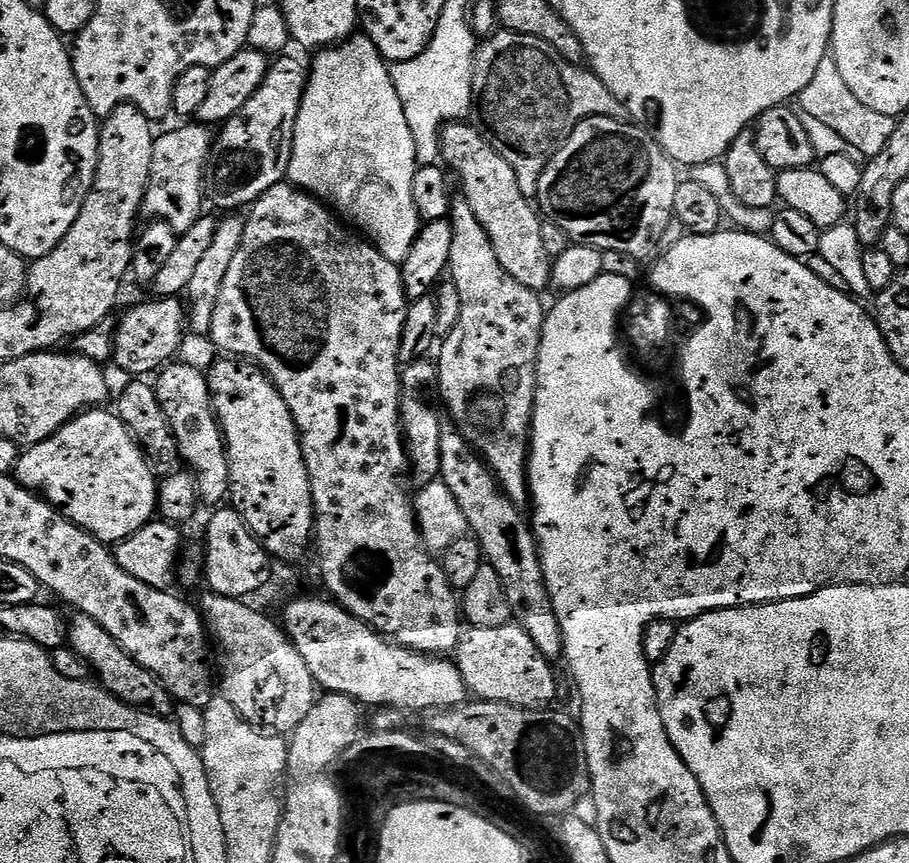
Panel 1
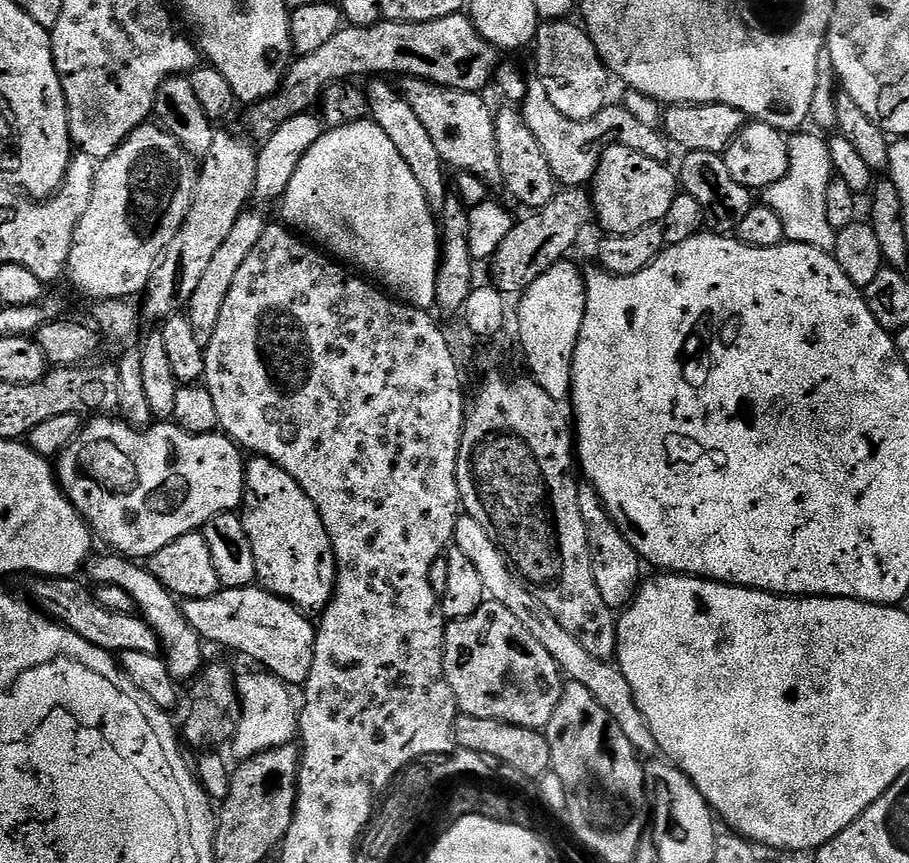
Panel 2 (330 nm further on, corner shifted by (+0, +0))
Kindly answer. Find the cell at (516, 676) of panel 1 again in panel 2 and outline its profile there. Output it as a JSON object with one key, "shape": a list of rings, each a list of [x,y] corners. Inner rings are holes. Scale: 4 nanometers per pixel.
{"shape":[[[488,600],[461,620],[453,620],[444,629],[444,680],[452,691],[455,707],[463,715],[474,718],[490,718],[523,728],[547,729],[550,718],[560,701],[562,673],[560,667],[550,658],[542,642],[530,635],[530,630],[498,602]]]}

